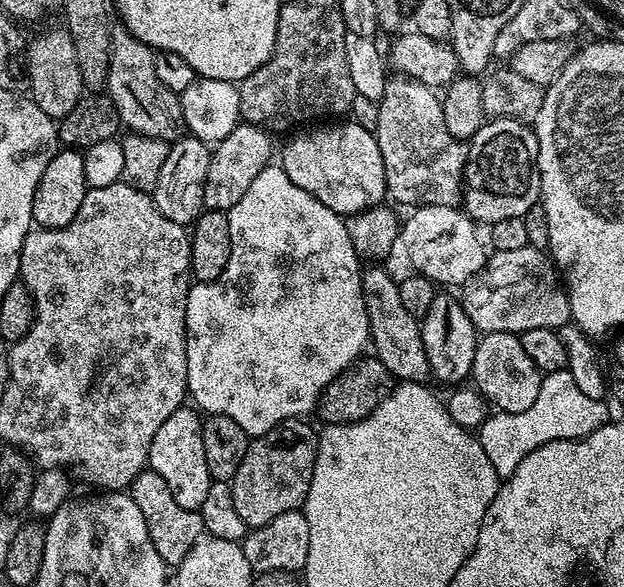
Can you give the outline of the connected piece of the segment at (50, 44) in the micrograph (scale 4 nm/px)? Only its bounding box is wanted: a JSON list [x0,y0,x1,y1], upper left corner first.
[25,27,85,122]

